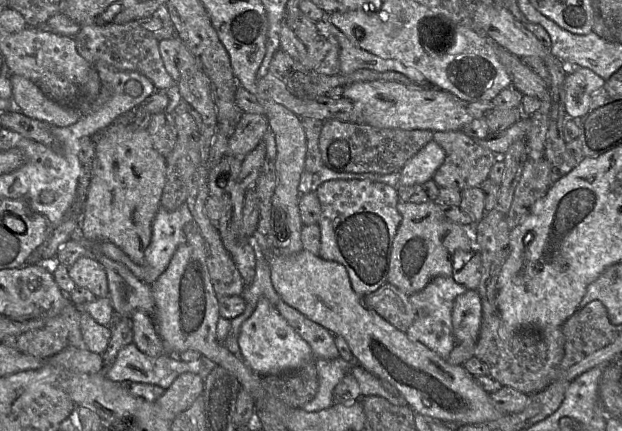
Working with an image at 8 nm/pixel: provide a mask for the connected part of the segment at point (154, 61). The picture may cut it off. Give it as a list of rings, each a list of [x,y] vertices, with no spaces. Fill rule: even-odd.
[[[136,21],[86,25],[80,28],[74,39],[78,53],[92,65],[104,62],[120,71],[138,72],[152,82],[155,91],[167,91],[175,85],[164,67],[158,48],[159,41],[153,33],[142,28]]]

